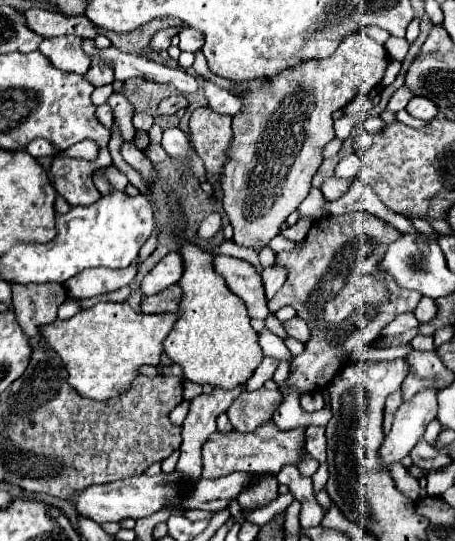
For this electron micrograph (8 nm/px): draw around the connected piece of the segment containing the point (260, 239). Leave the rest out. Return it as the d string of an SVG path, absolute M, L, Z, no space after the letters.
M357 31L343 39L343 43L329 59L297 65L281 73L281 77L273 77L273 81L267 81L265 85L261 81L243 83L247 85L247 93L239 97L245 101L245 113L233 119L233 141L229 143L227 161L221 173L221 187L225 191L223 209L229 223L233 225L233 241L237 245L251 247L259 253L275 235L279 235L281 223L285 223L285 219L307 197L311 179L323 163L323 147L335 137L331 115L343 109L355 95L375 89L385 77L389 63L391 57L385 47L369 39L365 31Z

